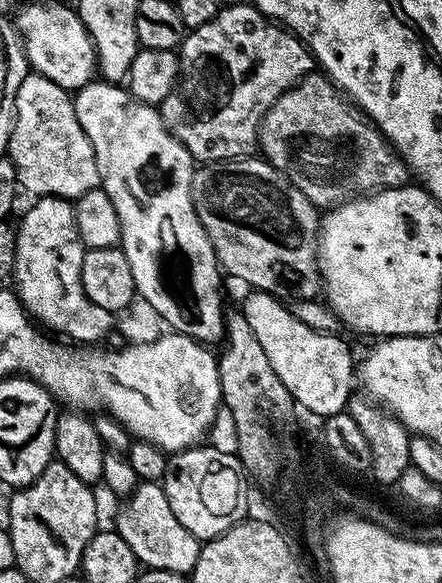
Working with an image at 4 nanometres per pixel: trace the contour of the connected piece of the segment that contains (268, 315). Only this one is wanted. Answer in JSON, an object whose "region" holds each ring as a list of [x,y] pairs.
{"region":[[[252,292],[249,295],[242,307],[244,319],[254,336],[258,336],[258,344],[262,344],[270,368],[278,372],[278,380],[286,384],[303,409],[305,406],[310,413],[320,414],[321,419],[341,413],[354,393],[354,358],[352,362],[352,350],[343,342],[343,337],[306,328],[287,305],[283,306],[276,299],[279,297],[275,293]]]}

